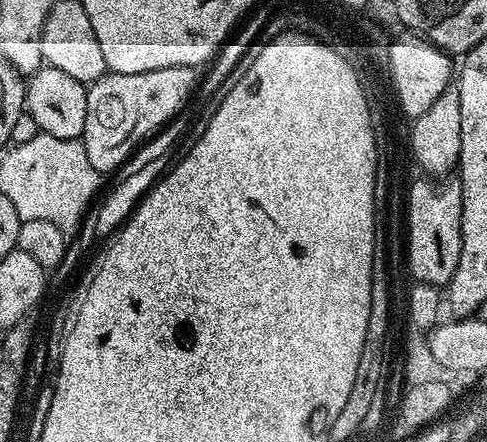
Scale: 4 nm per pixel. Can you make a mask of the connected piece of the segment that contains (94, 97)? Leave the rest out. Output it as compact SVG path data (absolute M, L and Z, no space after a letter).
M174 66L173 68L157 68L149 72L133 72L132 74L112 74L110 72L101 75L96 82L90 83L87 86L87 107L85 108L85 128L83 129L82 143L85 148L85 153L89 155L89 164L93 164L93 168L97 168L97 172L101 176L107 176L110 170L115 170L131 153L135 150L135 145L138 144L142 138L147 138L154 132L158 126L163 126L179 109L183 106L183 101L191 94L191 89L195 86L196 71L190 66Z

